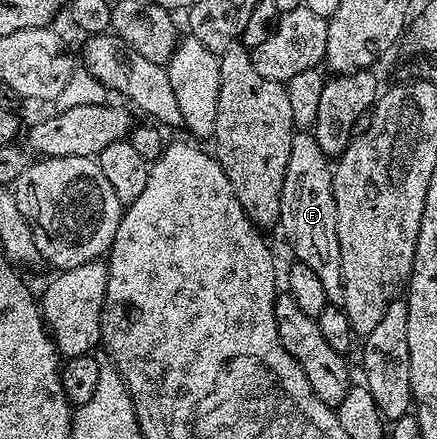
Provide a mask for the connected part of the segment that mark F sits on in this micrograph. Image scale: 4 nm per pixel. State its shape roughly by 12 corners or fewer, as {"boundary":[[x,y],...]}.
{"boundary":[[294,132],[281,220],[293,257],[343,306],[333,165]]}

